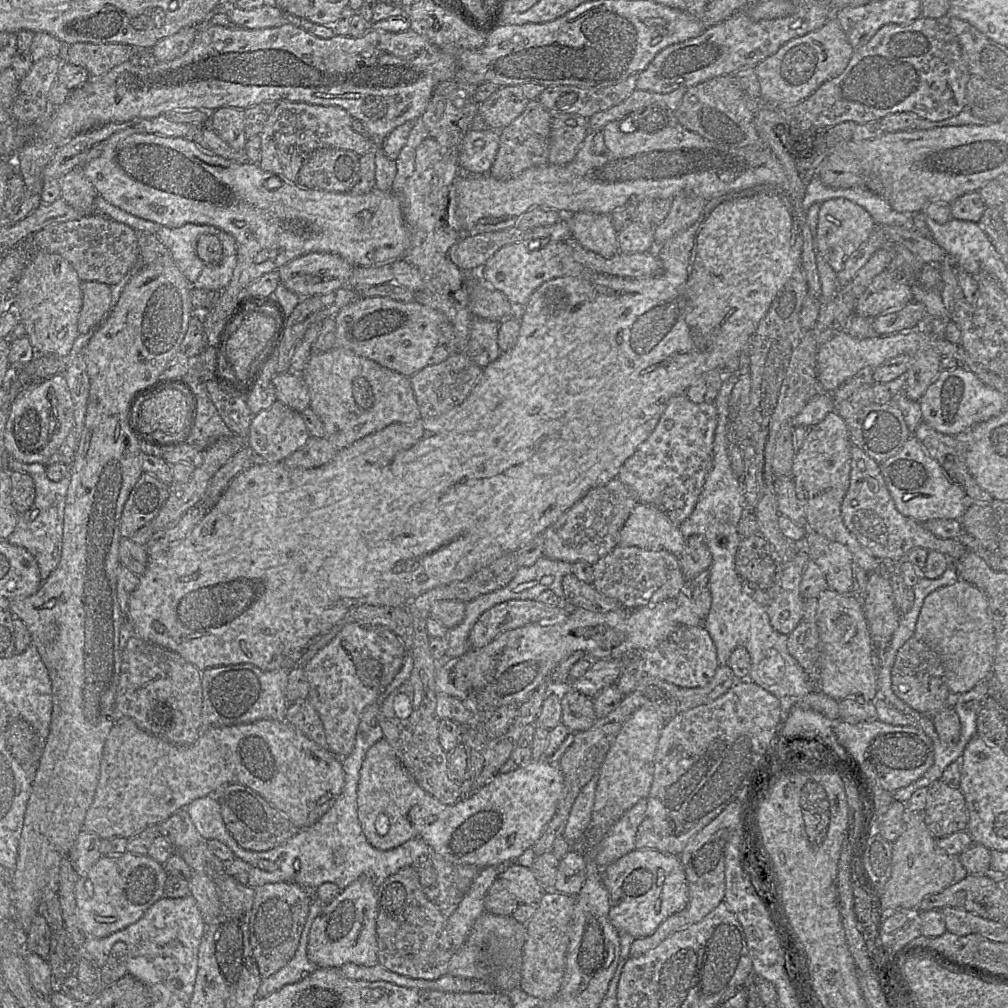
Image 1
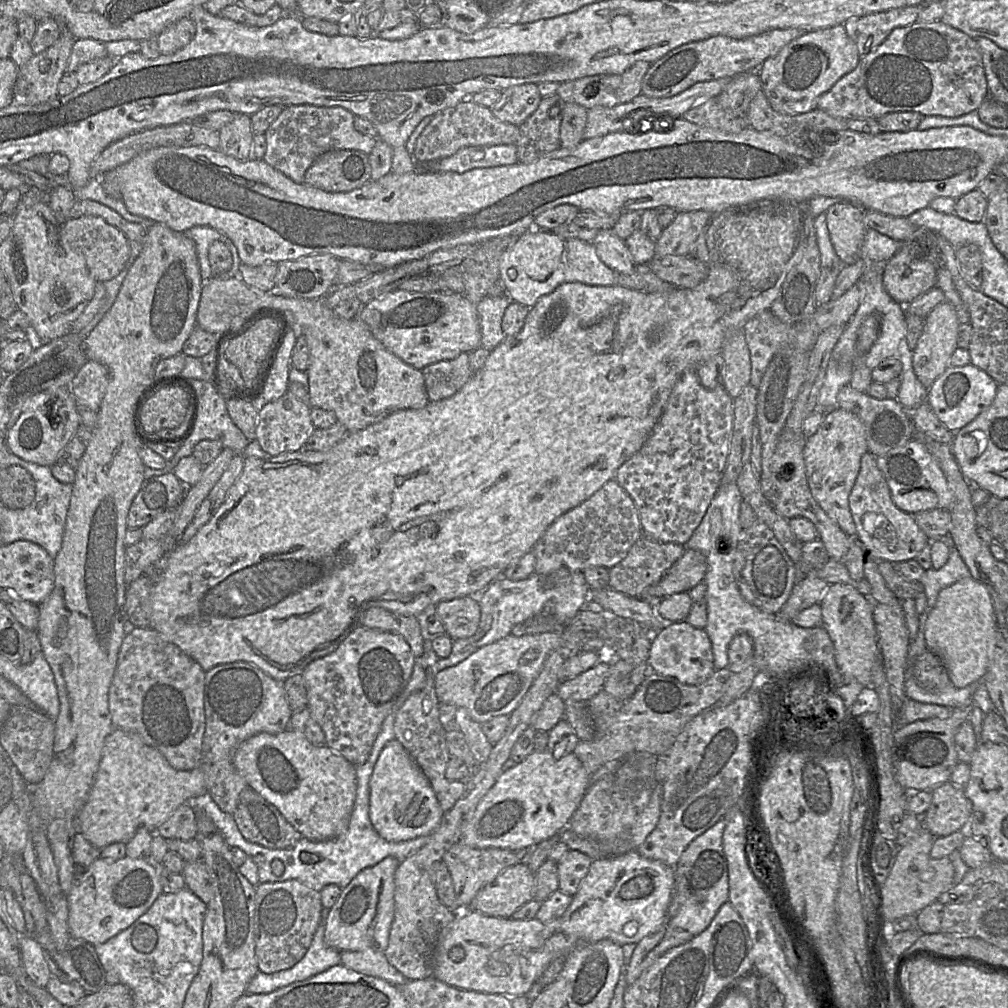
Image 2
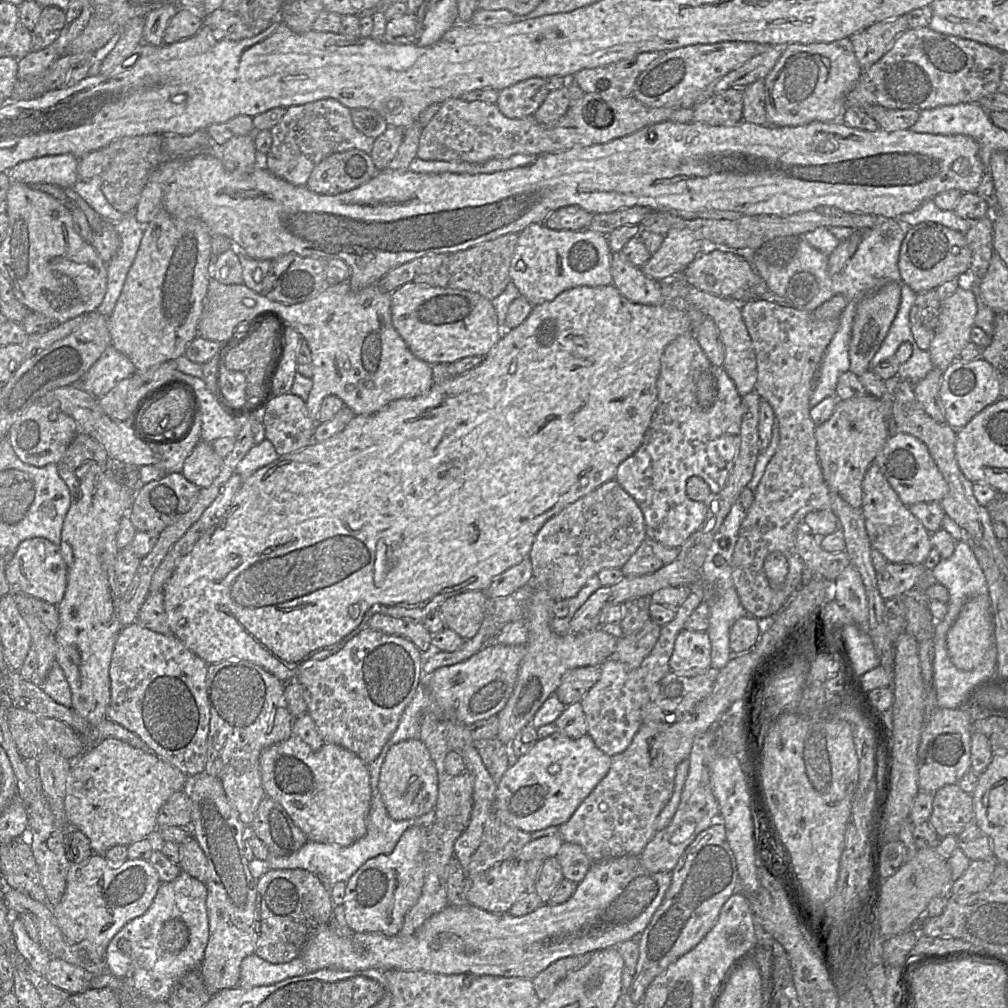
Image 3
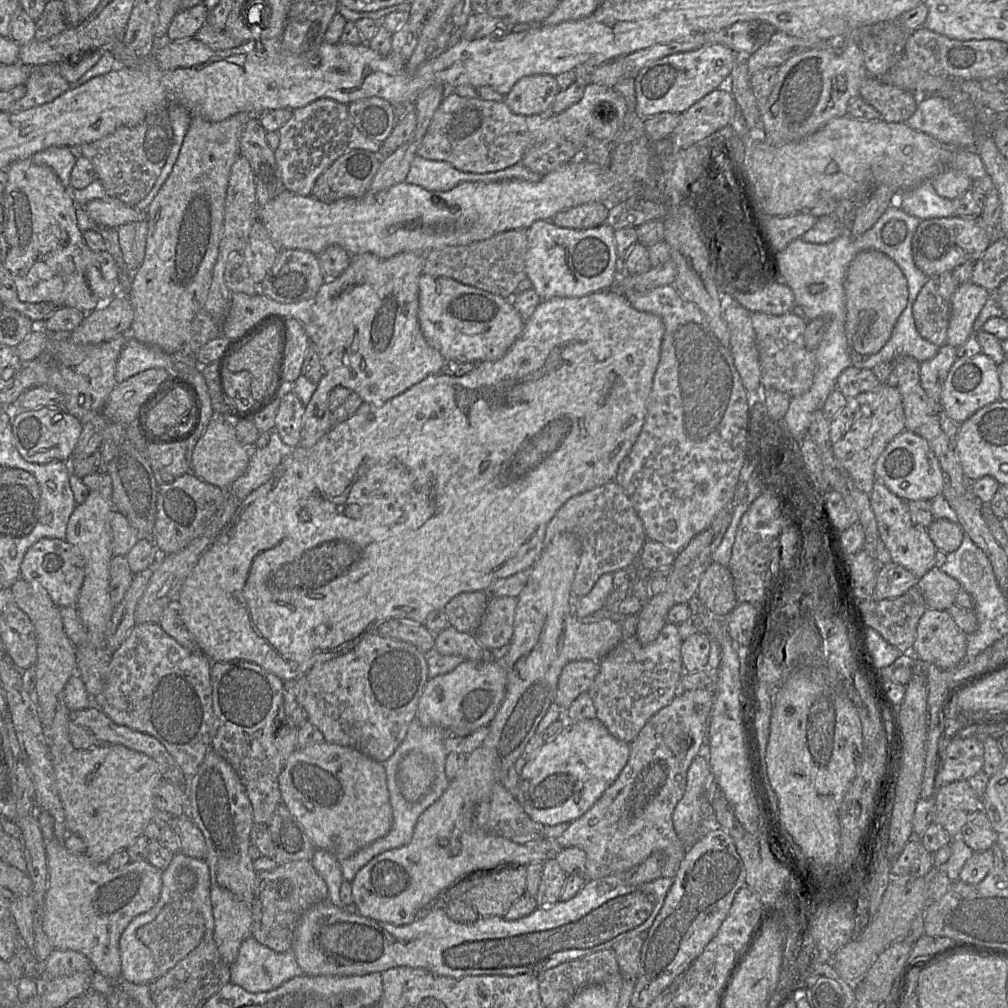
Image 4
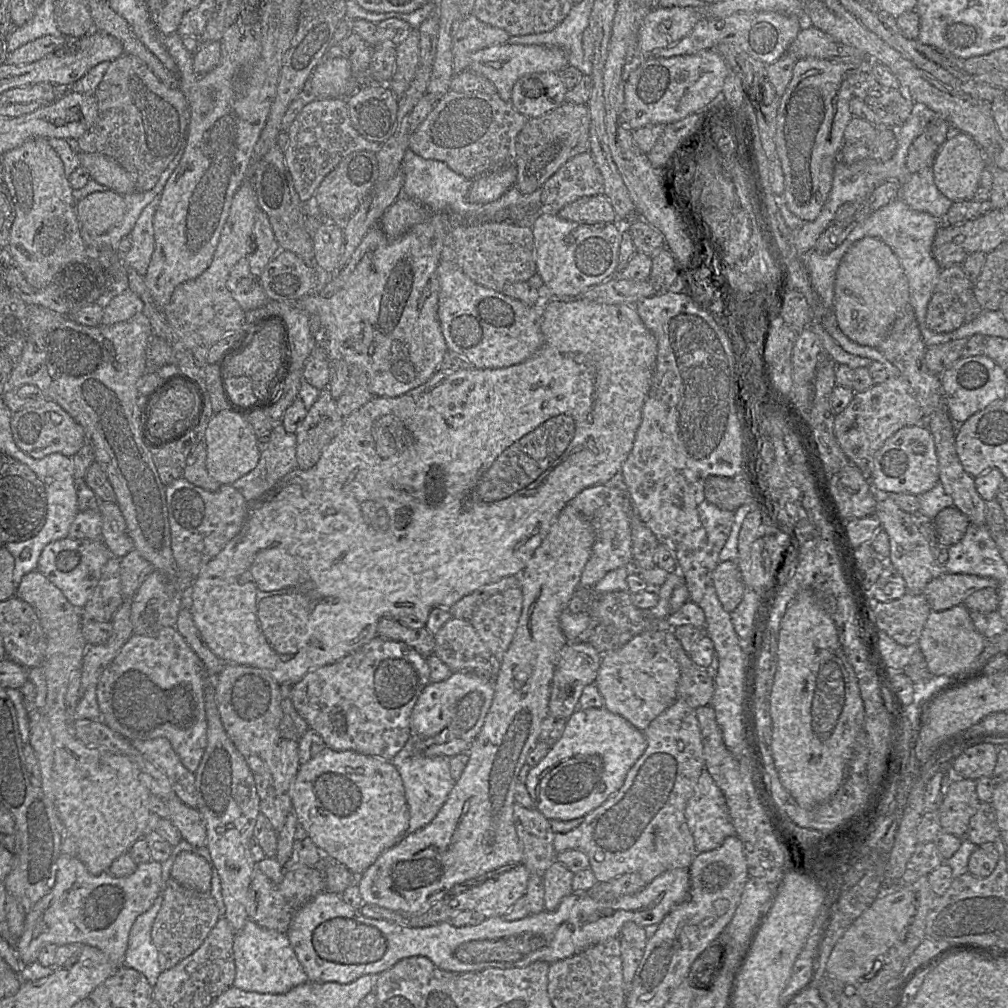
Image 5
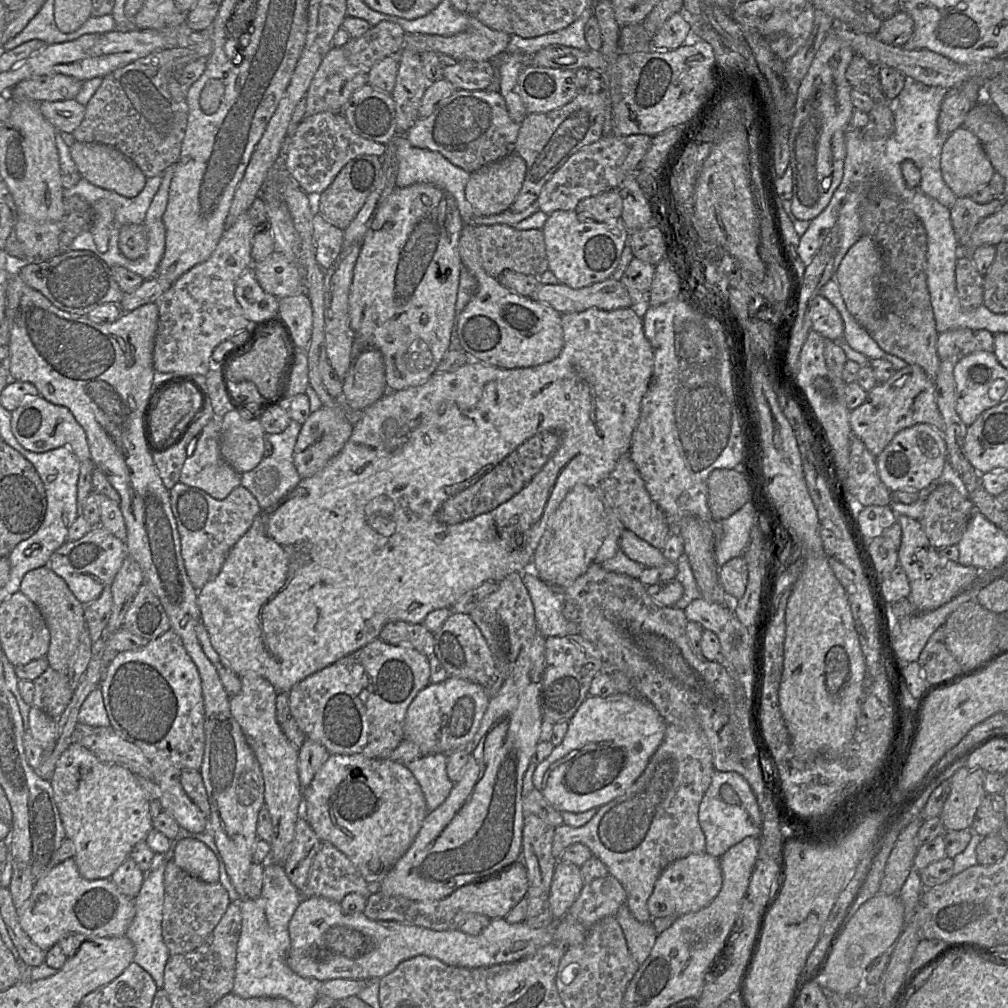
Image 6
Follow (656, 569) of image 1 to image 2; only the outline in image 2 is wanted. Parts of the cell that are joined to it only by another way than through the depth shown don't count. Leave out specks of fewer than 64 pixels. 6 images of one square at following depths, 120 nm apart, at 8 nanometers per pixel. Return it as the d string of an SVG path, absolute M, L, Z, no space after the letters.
M642 535L629 549L627 555L609 568L609 587L635 598L642 598L644 591L657 584L663 575L680 559L685 547L678 543L662 543Z

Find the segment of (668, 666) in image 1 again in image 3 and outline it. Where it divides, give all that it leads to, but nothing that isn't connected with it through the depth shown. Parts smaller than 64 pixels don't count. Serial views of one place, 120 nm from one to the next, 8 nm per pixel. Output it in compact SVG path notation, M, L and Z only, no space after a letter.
M683 629L676 638L669 666L671 672L695 677L711 667L711 642L706 632Z

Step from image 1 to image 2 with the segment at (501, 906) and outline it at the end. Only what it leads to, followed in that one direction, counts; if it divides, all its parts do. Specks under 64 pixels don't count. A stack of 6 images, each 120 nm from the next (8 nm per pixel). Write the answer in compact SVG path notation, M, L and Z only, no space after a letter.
M519 862L500 872L482 887L469 908L495 917L512 917L513 913L535 897L535 873Z

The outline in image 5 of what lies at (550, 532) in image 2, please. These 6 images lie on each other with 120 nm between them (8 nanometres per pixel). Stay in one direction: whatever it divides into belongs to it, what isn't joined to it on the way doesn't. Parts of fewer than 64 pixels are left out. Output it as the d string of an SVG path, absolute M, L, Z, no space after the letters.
M603 483L587 487L573 497L568 504L587 518L595 530L595 542L592 547L591 555L580 577L580 589L591 589L609 571L622 566L631 566L631 500L623 485Z

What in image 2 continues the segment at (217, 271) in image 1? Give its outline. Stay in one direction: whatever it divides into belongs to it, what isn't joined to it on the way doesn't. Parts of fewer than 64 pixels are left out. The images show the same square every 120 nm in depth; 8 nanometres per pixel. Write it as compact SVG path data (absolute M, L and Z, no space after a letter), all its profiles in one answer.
M194 226L183 233L192 239L195 244L200 266L200 274L204 281L213 276L208 259L209 246L213 241L223 242L230 250L233 258L232 266L227 272L214 276L229 279L239 275L239 265L241 260L239 258L237 248L225 234L208 226Z

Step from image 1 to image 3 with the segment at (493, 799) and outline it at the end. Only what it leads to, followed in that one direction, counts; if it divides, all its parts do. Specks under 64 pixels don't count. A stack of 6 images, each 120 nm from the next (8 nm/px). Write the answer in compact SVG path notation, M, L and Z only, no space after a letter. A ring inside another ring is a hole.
M559 731L538 740L528 753L508 767L497 784L497 817L520 830L533 833L568 821L578 806L607 775L612 757L601 751L588 735L569 738ZM406 740L390 747L381 766L378 789L393 820L413 820L433 812L438 796L437 770L428 749L420 740Z

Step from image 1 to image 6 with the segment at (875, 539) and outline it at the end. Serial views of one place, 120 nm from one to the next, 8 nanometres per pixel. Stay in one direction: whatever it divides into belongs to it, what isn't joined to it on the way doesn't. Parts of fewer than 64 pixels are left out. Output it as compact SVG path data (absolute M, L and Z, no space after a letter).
M897 515L896 521L901 525L902 530L901 542L898 548L898 564L902 567L908 578L910 593L907 599L914 606L915 611L919 613L933 611L950 602L960 592L970 588L972 585L982 584L982 581L986 580L986 577L982 577L982 575L990 575L985 574L985 572L981 572L973 566L963 566L956 561L952 561L941 556L938 550L930 544L919 523L919 520L915 520L906 515Z

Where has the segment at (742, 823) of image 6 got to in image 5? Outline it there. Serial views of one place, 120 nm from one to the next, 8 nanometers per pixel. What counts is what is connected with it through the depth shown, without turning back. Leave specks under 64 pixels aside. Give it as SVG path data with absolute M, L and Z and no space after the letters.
M705 768L698 779L694 794L687 802L685 817L699 853L714 850L720 847L727 837L735 835L725 796Z

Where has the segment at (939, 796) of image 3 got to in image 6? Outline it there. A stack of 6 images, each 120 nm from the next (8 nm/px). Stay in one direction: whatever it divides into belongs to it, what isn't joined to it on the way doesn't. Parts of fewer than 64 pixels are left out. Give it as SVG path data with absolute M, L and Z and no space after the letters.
M960 767L949 778L950 792L944 802L940 818L945 831L970 830L975 813L986 793L982 769Z

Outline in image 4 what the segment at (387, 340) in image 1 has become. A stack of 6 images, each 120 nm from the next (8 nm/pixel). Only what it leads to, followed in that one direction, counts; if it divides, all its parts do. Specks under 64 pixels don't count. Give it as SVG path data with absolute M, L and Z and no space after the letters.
M424 274L419 279L418 320L424 338L430 346L441 353L444 359L474 364L502 358L521 334L525 321L509 299L451 278Z

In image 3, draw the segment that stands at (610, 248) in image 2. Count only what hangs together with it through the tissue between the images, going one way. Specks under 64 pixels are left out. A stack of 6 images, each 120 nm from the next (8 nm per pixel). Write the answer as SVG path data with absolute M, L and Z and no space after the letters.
M622 252L611 254L612 284L629 301L643 305L672 305L661 291L661 282L646 276Z

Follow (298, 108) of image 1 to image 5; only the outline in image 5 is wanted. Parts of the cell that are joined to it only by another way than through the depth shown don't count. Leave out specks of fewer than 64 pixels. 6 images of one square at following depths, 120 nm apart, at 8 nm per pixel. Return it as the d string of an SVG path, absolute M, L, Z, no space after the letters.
M344 98L306 103L289 126L287 133L289 143L283 154L294 188L304 204L313 200L313 195L322 180L345 156L358 150L377 153L382 145L367 140L353 128Z

